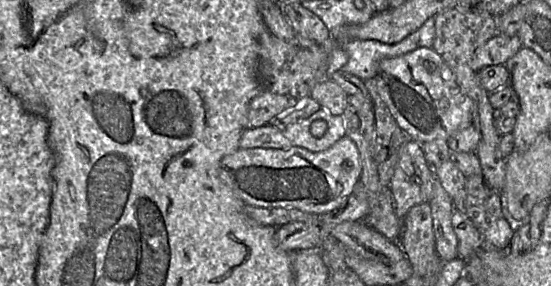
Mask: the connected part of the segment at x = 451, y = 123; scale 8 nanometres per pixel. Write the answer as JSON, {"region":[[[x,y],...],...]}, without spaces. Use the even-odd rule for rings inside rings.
{"region":[[[420,47],[400,56],[382,59],[375,80],[378,93],[396,124],[409,139],[420,144],[436,139],[448,140],[452,134],[473,123],[471,99],[463,93],[448,65],[432,47]]]}

